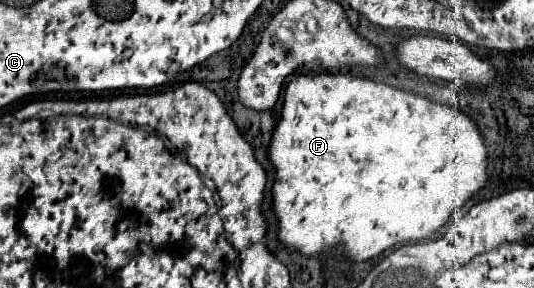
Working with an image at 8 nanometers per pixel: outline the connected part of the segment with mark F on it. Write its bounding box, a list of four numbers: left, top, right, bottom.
[269,74,487,260]

